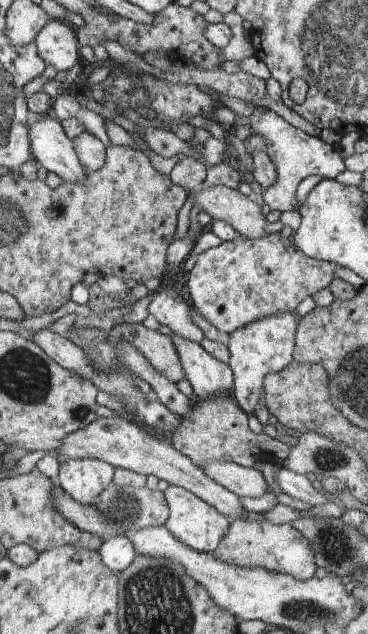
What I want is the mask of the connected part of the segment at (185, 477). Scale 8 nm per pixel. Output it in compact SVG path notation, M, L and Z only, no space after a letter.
M119 413L110 418L96 419L86 428L69 434L63 440L60 453L59 460L61 462L67 458L95 458L114 464L117 469L127 468L144 476L155 475L158 479L165 479L171 485L194 492L196 496L211 504L211 507L223 512L223 515L232 515L232 518L245 518L241 514L244 507L241 505L238 495L219 485L201 467L195 465L190 457L181 453L174 446L171 436L163 437L163 439L153 436L145 430L141 423L128 421Z

